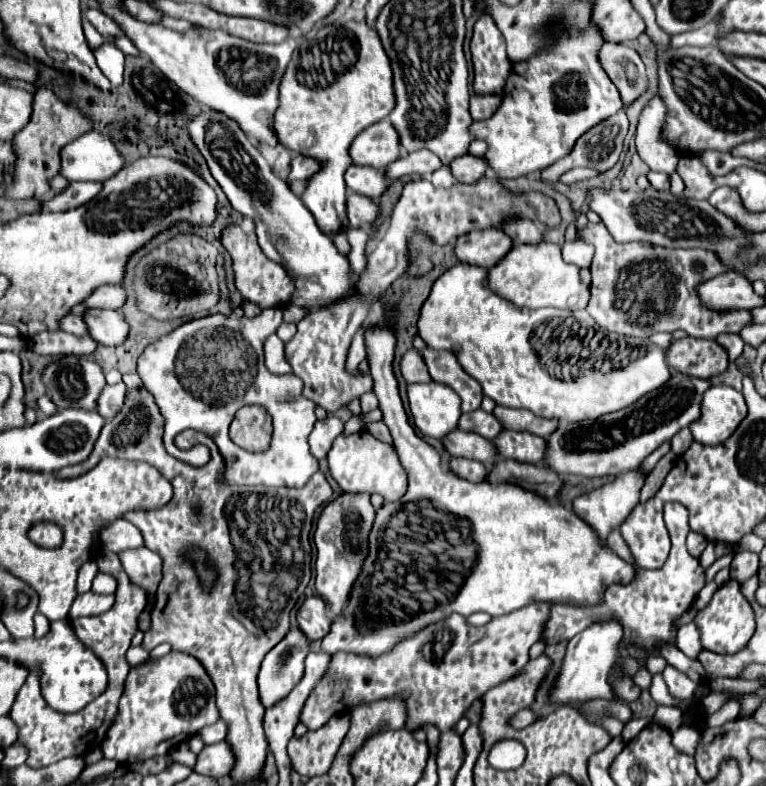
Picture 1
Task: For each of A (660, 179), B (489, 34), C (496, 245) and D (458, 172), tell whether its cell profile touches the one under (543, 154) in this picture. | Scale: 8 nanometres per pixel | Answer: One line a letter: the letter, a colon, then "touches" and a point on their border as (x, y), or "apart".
A: apart
B: touches (506, 78)
C: apart
D: touches (485, 161)

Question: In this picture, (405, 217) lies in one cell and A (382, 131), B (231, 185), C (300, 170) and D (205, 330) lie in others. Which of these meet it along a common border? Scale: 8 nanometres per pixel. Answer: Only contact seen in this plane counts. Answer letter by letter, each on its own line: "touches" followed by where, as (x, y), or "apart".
A: apart
B: touches (326, 305)
C: apart
D: touches (302, 389)

